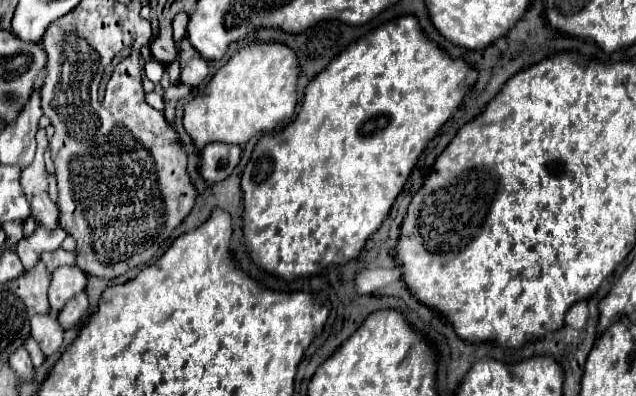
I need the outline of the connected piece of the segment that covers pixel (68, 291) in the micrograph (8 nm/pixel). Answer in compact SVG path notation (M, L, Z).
M58 267L52 275L50 283L50 307L52 311L62 311L66 301L80 295L80 291L86 291L88 277L78 267Z

